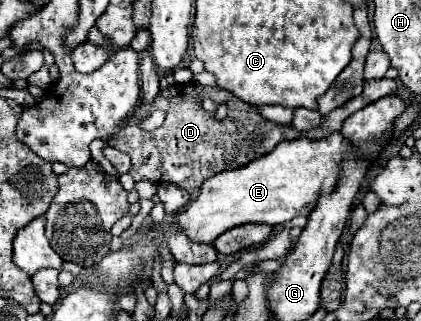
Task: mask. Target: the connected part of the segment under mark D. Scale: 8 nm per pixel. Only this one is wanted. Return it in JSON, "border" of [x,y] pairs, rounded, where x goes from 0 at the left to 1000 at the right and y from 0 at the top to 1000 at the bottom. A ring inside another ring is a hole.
{"border":[[[907,243],[907,249],[884,249],[884,255],[865,255],[865,287],[836,312],[827,312],[817,330],[798,336],[793,349],[784,349],[779,361],[770,361],[765,386],[746,405],[727,405],[727,411],[708,411],[694,393],[665,393],[632,374],[584,318],[575,318],[570,305],[551,299],[546,287],[527,280],[527,274],[499,274],[499,268],[456,268],[447,262],[413,262],[394,280],[380,280],[380,293],[366,312],[366,336],[385,336],[394,349],[394,374],[382,396],[361,411],[337,405],[333,399],[333,374],[342,343],[323,343],[299,386],[285,399],[285,417],[271,417],[266,436],[257,436],[257,455],[299,474],[304,486],[314,486],[314,523],[309,542],[314,555],[328,561],[356,561],[356,567],[409,567],[437,592],[461,592],[470,586],[489,555],[513,548],[518,536],[546,530],[546,523],[570,523],[580,511],[589,511],[603,492],[618,492],[627,480],[637,480],[656,449],[675,442],[675,436],[703,436],[703,430],[774,430],[789,411],[803,411],[812,399],[812,380],[860,343],[865,330],[912,305],[912,299],[931,299],[941,293],[941,255]],[[470,293],[480,293],[480,305],[470,305]],[[489,299],[504,299],[513,318],[537,312],[546,330],[542,361],[518,380],[508,368],[508,355],[494,355],[480,336],[480,312]],[[390,436],[404,436],[399,455],[390,455]]]}

